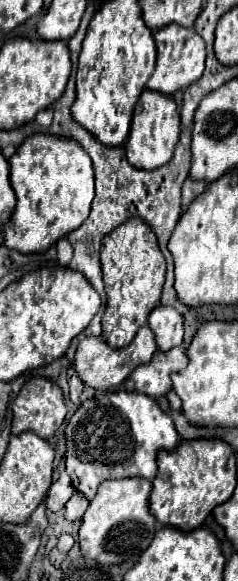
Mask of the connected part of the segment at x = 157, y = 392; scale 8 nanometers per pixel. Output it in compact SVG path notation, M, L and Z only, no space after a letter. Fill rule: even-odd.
M177 347L173 351L155 351L149 363L137 367L131 373L131 379L135 381L137 391L151 397L163 397L171 391L171 373L183 371L185 367L187 355L183 347Z

